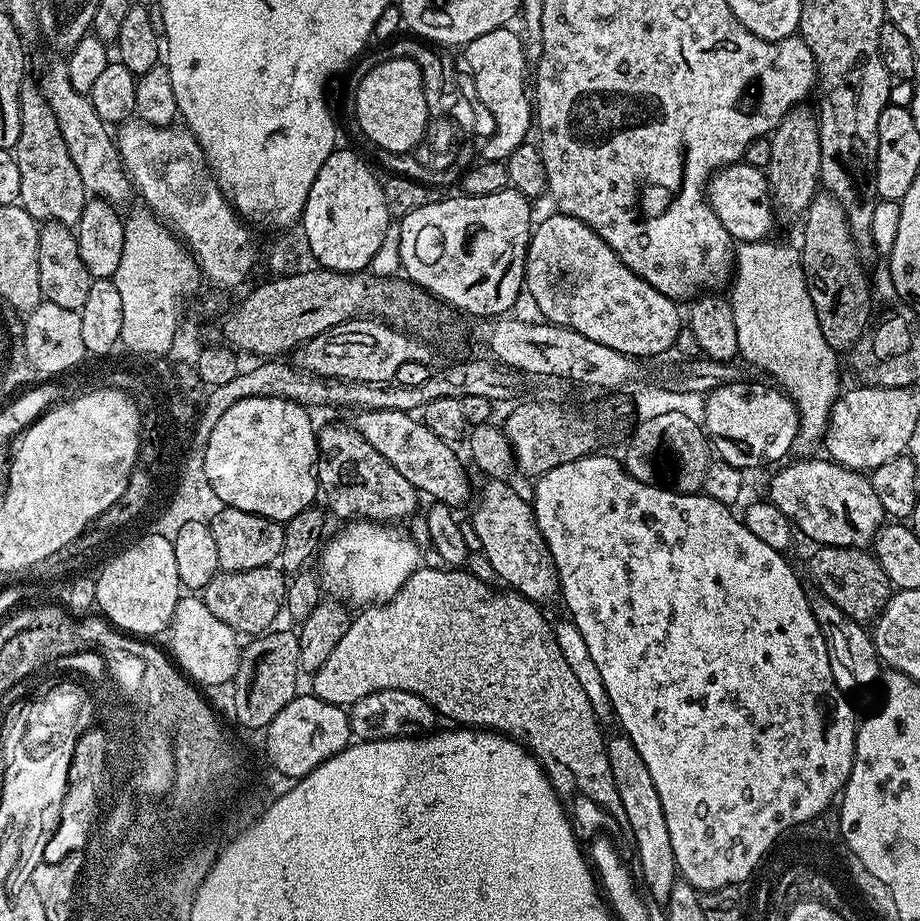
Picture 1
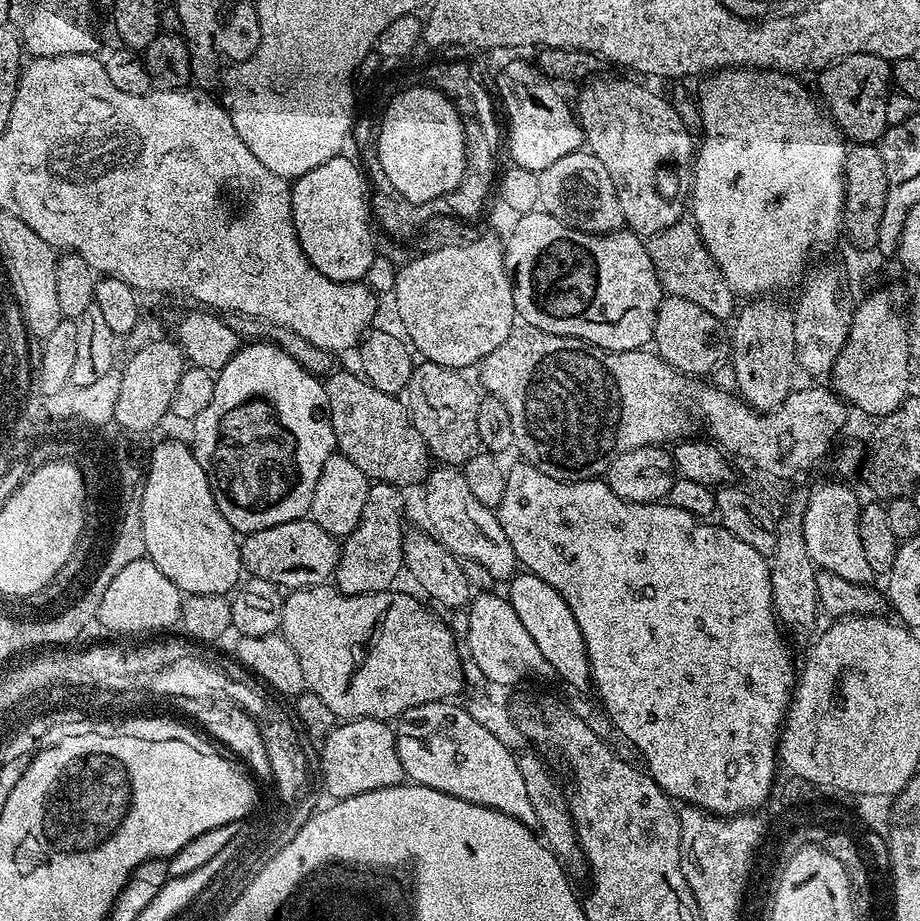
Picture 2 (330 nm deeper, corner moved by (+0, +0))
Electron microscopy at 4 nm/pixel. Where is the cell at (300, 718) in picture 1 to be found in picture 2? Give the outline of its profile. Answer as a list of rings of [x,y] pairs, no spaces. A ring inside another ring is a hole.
[[[345,720],[337,723],[320,746],[325,750],[324,768],[328,786],[336,795],[345,796],[351,792],[366,794],[370,790],[394,786],[405,779],[393,729],[383,720]]]

